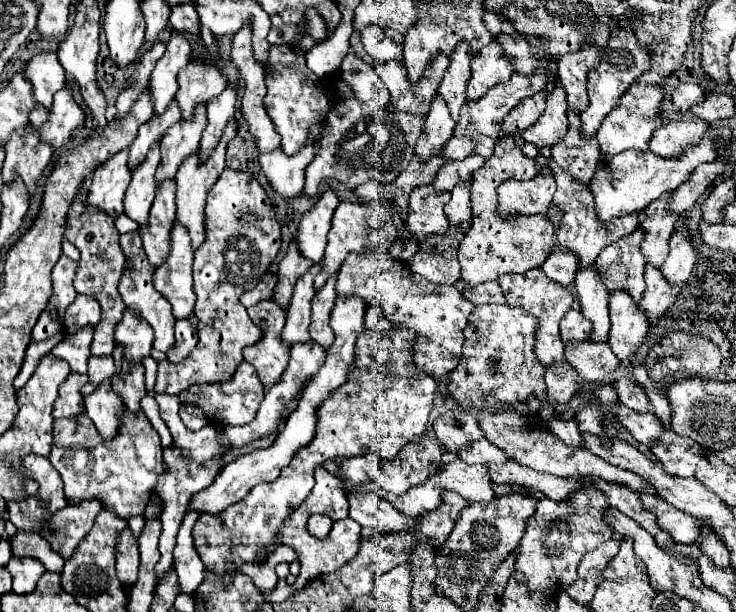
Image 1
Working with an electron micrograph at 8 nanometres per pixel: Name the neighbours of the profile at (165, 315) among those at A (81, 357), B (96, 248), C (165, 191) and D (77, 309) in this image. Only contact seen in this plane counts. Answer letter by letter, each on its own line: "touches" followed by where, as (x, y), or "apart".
A: apart
B: touches (122, 271)
C: touches (144, 249)
D: apart

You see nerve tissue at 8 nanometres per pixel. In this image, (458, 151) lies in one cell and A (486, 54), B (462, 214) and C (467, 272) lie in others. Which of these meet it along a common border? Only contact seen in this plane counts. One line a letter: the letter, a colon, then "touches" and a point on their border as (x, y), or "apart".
A: touches (490, 88)
B: apart
C: touches (506, 114)

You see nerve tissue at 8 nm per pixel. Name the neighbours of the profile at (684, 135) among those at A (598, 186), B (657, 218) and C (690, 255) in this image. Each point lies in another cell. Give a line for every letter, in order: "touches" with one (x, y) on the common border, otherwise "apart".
A: touches (682, 151)
B: apart
C: apart

